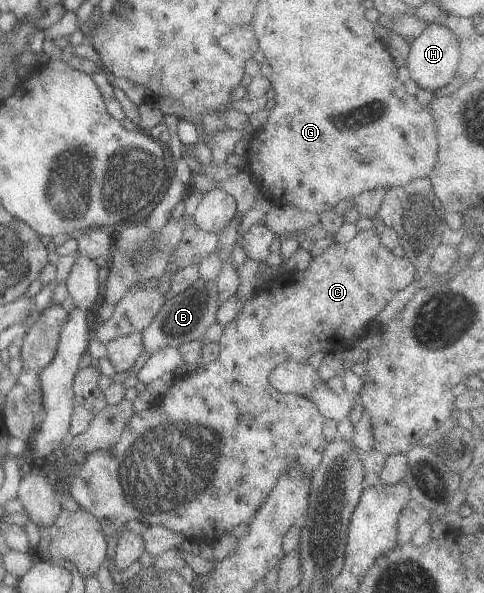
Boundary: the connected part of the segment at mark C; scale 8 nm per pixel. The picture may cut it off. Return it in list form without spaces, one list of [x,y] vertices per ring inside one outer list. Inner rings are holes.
[[[373,228],[356,232],[356,235],[354,235],[350,241],[342,243],[332,242],[328,248],[319,252],[319,254],[315,255],[312,253],[310,263],[305,270],[279,270],[270,281],[264,282],[262,287],[259,288],[254,295],[247,298],[244,305],[241,307],[239,314],[230,323],[227,323],[222,327],[220,338],[216,342],[219,345],[219,352],[216,359],[203,363],[202,367],[199,367],[196,370],[174,377],[172,385],[170,385],[168,391],[165,393],[166,399],[162,397],[162,405],[164,405],[164,407],[159,406],[158,411],[162,411],[162,408],[164,408],[164,415],[166,415],[170,421],[174,421],[174,423],[190,423],[188,429],[184,429],[184,433],[180,435],[180,441],[176,441],[176,435],[178,435],[178,433],[174,431],[174,427],[168,425],[172,431],[166,429],[166,427],[164,427],[164,429],[154,429],[154,435],[152,435],[152,433],[144,435],[144,439],[140,439],[140,445],[134,447],[134,445],[132,445],[132,443],[134,443],[134,431],[132,431],[134,427],[132,427],[132,416],[130,416],[130,419],[126,422],[124,429],[121,431],[118,441],[108,451],[96,450],[90,454],[84,455],[84,457],[80,459],[80,464],[76,467],[70,477],[68,477],[69,483],[65,489],[79,505],[80,509],[91,513],[98,520],[101,532],[104,535],[112,535],[112,533],[122,530],[124,523],[136,519],[136,522],[144,523],[149,526],[160,525],[166,527],[166,529],[170,529],[170,531],[174,531],[174,533],[182,534],[201,533],[202,535],[206,535],[206,533],[208,533],[208,535],[210,535],[210,533],[212,533],[212,527],[214,527],[214,537],[218,538],[222,534],[228,534],[230,529],[237,525],[247,525],[252,519],[252,516],[256,513],[256,510],[261,506],[261,503],[266,499],[266,496],[270,493],[270,490],[273,489],[278,476],[285,472],[288,466],[297,466],[303,474],[310,477],[312,471],[314,471],[319,464],[322,450],[327,444],[322,435],[322,424],[325,422],[325,417],[318,413],[315,405],[306,397],[292,397],[292,395],[290,395],[290,399],[288,399],[290,403],[286,403],[286,401],[284,401],[284,403],[282,403],[282,401],[274,401],[276,391],[270,389],[270,385],[268,385],[268,373],[283,361],[300,361],[300,363],[304,363],[306,362],[306,359],[308,359],[312,353],[316,353],[316,351],[322,351],[324,354],[329,354],[333,351],[332,347],[334,347],[334,343],[344,343],[346,347],[350,347],[350,345],[355,343],[359,338],[358,336],[364,333],[367,327],[376,323],[378,312],[382,310],[392,295],[407,284],[414,282],[417,276],[415,267],[411,265],[408,258],[404,256],[394,257],[389,249],[382,247],[382,244],[378,239],[378,234]],[[130,445],[132,445],[132,451],[130,451],[130,453],[134,453],[134,449],[138,449],[138,457],[132,455],[132,461],[134,461],[134,459],[140,461],[140,457],[142,457],[142,461],[144,461],[146,467],[142,467],[140,463],[134,463],[134,465],[136,465],[134,469],[136,469],[136,471],[140,469],[140,473],[136,473],[138,477],[132,475],[132,477],[126,477],[126,479],[124,479],[124,477],[118,477],[118,467],[120,467],[120,461],[122,461],[124,451],[126,451]],[[160,449],[166,449],[166,453],[164,453],[164,457],[162,457],[162,461],[160,461],[160,463],[164,463],[164,467],[160,467],[160,463],[158,463],[158,459],[156,459],[156,457],[158,457],[156,453],[160,453]],[[144,477],[148,479],[148,481],[146,481],[148,485],[154,483],[154,485],[152,485],[152,487],[154,487],[154,497],[158,499],[154,500],[154,515],[144,515],[144,513],[136,511],[132,505],[128,505],[128,503],[122,499],[122,489],[120,489],[118,480],[136,481],[136,479],[144,479]]]

